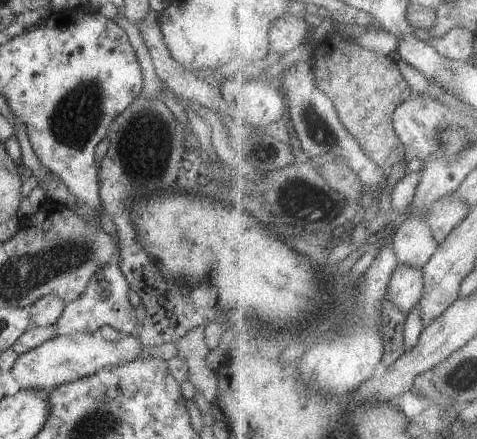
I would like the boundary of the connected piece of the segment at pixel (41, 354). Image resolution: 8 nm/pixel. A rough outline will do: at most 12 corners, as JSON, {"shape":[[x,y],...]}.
{"shape":[[137,335],[56,336],[18,355],[21,389],[63,384],[132,362]]}

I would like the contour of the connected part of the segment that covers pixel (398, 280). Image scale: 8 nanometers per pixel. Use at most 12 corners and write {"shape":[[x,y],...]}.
{"shape":[[400,264],[390,296],[410,314],[426,292],[426,272]]}

